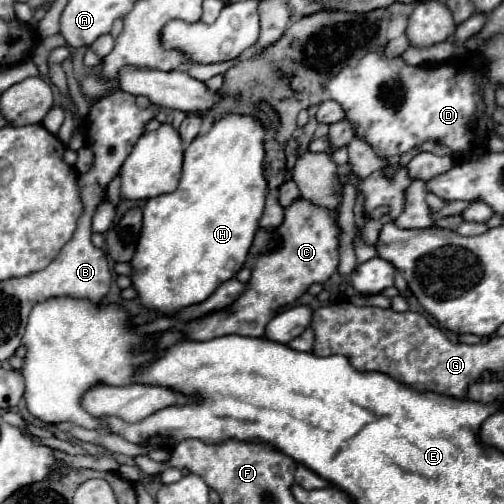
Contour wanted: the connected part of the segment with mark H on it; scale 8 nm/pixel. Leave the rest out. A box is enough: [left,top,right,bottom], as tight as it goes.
[130,113,266,311]

